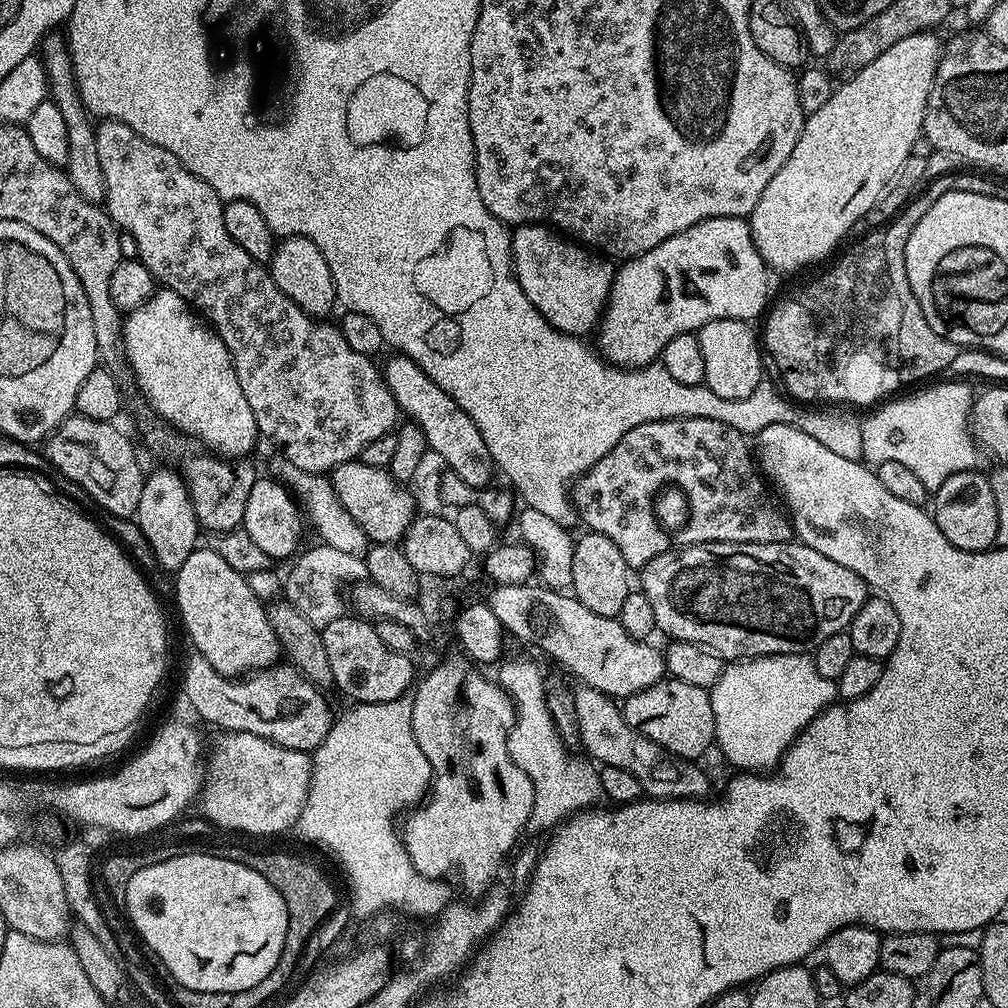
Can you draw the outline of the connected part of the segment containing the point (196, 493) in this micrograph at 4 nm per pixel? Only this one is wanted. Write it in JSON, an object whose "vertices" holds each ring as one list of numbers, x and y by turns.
{"vertices":[[203,455,184,456,178,465,178,471,188,486,197,525,208,532,232,532,235,528,237,531,244,523,246,498,250,498,250,490,254,490,258,472,255,472,244,458]]}

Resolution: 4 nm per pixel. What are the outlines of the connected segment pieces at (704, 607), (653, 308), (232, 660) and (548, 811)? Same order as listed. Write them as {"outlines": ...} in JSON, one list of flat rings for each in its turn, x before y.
{"outlines":[[[714,542,713,544,692,544,689,548,677,548,671,552,663,552,658,558,654,558,639,573,639,591,650,598,650,606,654,606,654,618,657,629,665,632,672,640,685,640,688,643,703,645,711,649,718,656,728,662,741,660,753,660,756,656,776,656,777,654,812,654,826,638,845,631,851,625,852,619,862,610,865,600,869,599,870,589,864,580,854,570,846,570,846,566,838,566,826,554,818,554,810,546,799,542,787,544,731,544,730,542]],[[727,216,726,218,710,218,698,222,686,230,682,230,682,234,674,234,674,238,666,238,666,242,654,246,654,250,646,250,646,254,635,256,633,260,623,261,619,265,616,277,612,280,612,289,608,295,608,307,605,308,604,315,600,318,598,325,600,337,594,341,595,347,609,364,623,366,627,369,647,368,659,357,660,351,666,346,666,342,670,342,670,338,674,338,678,334,696,332,703,324,709,324,715,320,747,320,752,322,755,321,755,316,763,317,770,304,770,299,768,300,768,275,770,275,770,269,754,246,752,225,745,217]],[[197,547,174,573,174,580,176,608,180,611,180,620,184,623,193,646,196,647,193,649,204,656,218,674,239,678,249,672,257,672,260,668,271,668,281,659,279,640,271,629,265,605,260,605,261,597,250,590,245,573,240,573,226,557,219,556,212,548]],[[516,656,510,660,505,659,499,665,496,681,499,686,509,694,516,707,516,723,512,725,507,738,507,753,511,760,528,778,534,788,534,805,531,807,531,816,528,819,526,830,531,832,551,831,569,816,579,811,599,805,605,797,602,790,599,769,587,759,570,756,565,747,565,741,556,728,552,711,548,706,548,690,544,688,544,678,536,663]]]}

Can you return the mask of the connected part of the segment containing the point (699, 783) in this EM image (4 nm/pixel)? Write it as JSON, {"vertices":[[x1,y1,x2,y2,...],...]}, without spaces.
{"vertices":[[587,686,577,687,572,696,576,711,576,731,578,744,597,765,618,766,634,774,642,786,644,796,654,800,698,800,709,795,712,784,708,776,699,768,699,763,681,760,673,756,658,742,635,732,624,717,621,705,615,699]]}

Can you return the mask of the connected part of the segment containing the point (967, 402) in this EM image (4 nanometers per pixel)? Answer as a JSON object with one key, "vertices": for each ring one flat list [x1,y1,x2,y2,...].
{"vertices":[[936,384,933,388,924,388,921,392,914,393,913,396,903,396,881,403,875,410,869,411,872,413,868,417,863,417,860,426,863,459,869,465,902,462,906,470,918,474,918,482,922,482,922,486,929,490,940,488,954,474,971,472,979,465,976,463,979,462,980,456,982,457,982,452,970,431,974,392,964,384]]}

